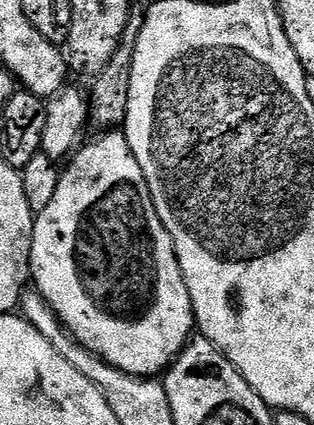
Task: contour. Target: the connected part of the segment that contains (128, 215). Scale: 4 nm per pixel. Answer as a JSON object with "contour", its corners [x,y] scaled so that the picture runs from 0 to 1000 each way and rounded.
{"contour":[[[347,306],[303,325],[309,329],[296,339],[274,341],[277,336],[271,336],[226,369],[223,384],[213,388],[220,395],[207,393],[191,407],[185,447],[172,456],[169,471],[159,473],[159,485],[146,485],[146,494],[134,494],[111,511],[96,659],[111,685],[127,687],[134,701],[146,701],[146,711],[172,729],[172,739],[185,739],[185,748],[217,774],[220,786],[252,809],[274,814],[274,824],[312,833],[312,842],[350,852],[350,861],[363,861],[401,880],[497,889],[570,838],[615,788],[624,741],[611,736],[605,682],[592,673],[592,654],[580,654],[580,626],[567,626],[567,598],[554,588],[554,569],[541,560],[529,532],[516,532],[516,513],[503,513],[503,494],[478,466],[478,447],[465,419],[452,409],[452,391],[439,391],[392,308]]]}

